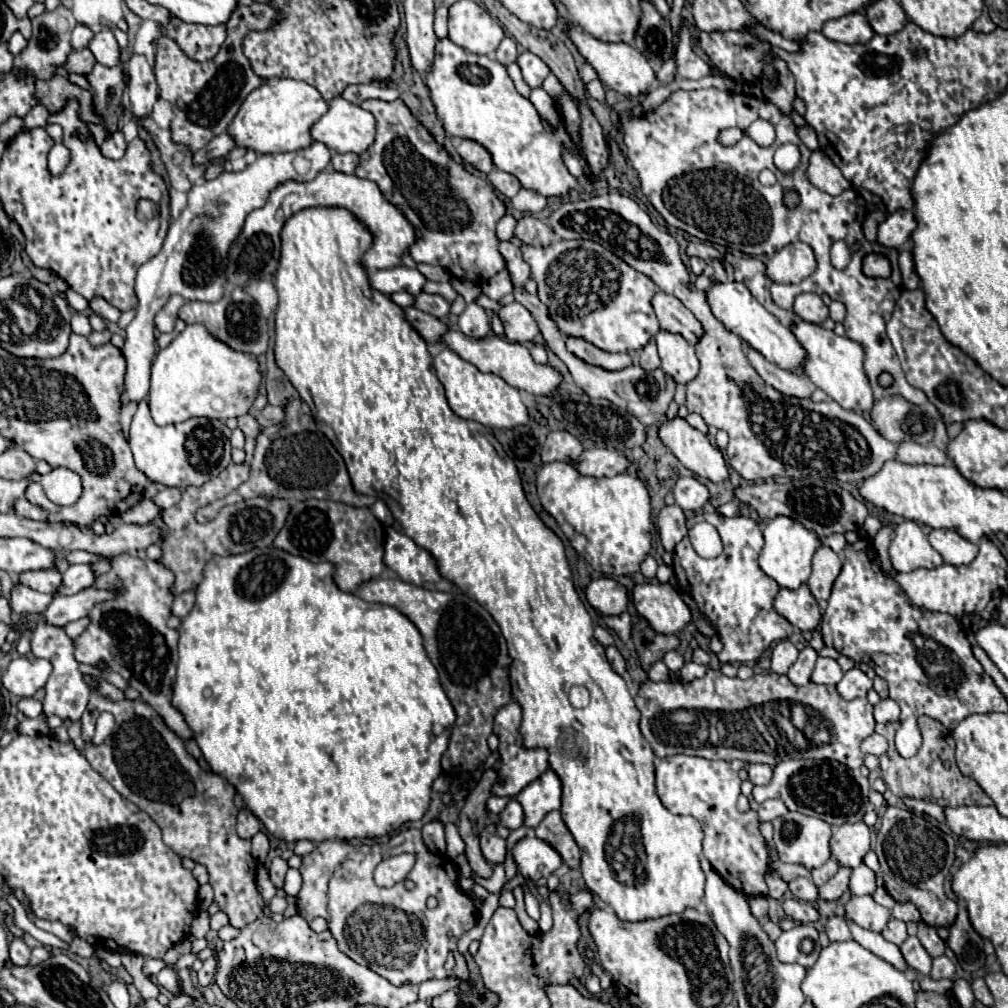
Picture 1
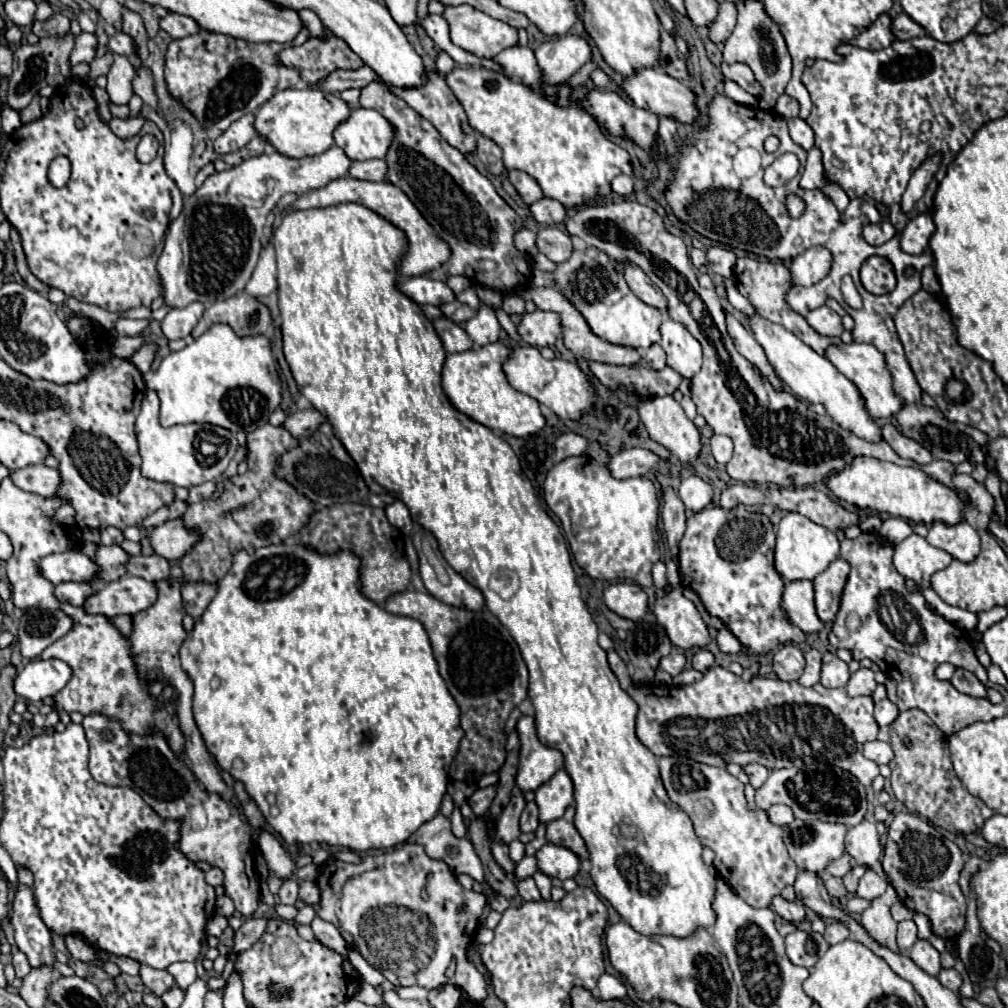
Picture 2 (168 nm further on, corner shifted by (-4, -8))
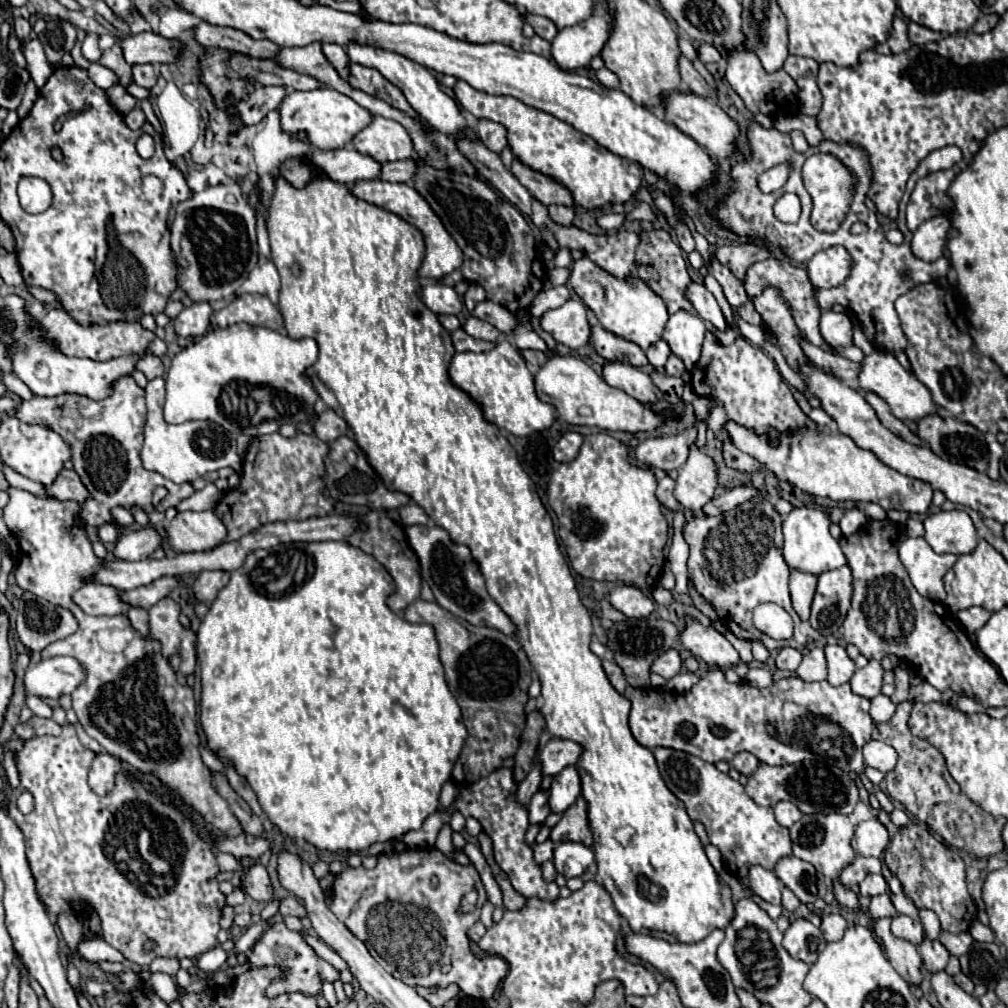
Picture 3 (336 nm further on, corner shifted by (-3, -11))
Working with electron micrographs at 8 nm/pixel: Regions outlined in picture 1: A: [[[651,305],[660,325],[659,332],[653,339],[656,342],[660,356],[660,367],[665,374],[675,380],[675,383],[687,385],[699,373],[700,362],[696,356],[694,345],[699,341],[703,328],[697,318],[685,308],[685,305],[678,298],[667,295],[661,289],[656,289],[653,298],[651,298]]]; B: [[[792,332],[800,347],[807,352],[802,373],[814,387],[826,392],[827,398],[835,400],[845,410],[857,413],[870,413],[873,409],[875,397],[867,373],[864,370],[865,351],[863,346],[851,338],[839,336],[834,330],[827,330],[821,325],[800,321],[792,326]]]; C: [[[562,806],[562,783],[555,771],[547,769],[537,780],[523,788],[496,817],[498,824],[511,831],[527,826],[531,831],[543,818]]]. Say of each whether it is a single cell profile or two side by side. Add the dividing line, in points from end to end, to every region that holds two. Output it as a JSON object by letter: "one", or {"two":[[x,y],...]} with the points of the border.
{"A":{"two":[[660,329],[676,332],[693,345]]},"B":"one","C":{"two":[[515,799],[520,803],[523,810],[524,824]]}}

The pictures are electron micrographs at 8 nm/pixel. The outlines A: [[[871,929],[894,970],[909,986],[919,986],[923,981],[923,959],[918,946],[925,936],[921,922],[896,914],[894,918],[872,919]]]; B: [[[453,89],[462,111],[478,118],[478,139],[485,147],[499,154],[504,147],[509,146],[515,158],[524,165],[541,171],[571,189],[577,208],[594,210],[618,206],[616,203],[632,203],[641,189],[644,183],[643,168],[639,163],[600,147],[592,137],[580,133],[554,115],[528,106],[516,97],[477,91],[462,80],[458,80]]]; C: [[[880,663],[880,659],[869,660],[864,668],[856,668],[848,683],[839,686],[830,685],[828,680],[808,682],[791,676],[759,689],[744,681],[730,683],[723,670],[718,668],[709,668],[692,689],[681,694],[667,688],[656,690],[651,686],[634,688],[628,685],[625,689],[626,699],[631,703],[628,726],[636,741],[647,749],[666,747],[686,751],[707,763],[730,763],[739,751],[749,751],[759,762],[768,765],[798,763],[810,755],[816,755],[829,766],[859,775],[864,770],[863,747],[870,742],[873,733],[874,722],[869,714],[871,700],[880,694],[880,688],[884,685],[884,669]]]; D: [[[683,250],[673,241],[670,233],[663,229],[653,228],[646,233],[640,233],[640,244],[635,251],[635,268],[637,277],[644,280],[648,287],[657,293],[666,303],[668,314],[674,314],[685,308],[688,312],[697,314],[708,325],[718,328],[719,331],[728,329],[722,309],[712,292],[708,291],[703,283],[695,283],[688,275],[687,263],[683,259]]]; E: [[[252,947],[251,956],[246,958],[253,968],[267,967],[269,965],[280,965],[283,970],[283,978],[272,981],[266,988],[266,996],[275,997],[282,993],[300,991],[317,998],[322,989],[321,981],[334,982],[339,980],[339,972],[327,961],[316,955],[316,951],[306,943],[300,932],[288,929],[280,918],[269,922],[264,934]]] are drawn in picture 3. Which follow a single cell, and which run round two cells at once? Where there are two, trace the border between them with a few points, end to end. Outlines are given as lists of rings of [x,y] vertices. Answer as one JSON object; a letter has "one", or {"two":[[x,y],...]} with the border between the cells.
{"A":{"two":[[891,918],[890,932],[898,938],[913,942],[917,946]]},"B":{"two":[[478,119],[483,117],[499,122],[506,130],[507,145]]},"C":{"two":[[849,682],[850,688],[854,692],[866,696],[870,700]]},"D":{"two":[[691,280],[682,290],[682,294],[696,313]]},"E":"one"}

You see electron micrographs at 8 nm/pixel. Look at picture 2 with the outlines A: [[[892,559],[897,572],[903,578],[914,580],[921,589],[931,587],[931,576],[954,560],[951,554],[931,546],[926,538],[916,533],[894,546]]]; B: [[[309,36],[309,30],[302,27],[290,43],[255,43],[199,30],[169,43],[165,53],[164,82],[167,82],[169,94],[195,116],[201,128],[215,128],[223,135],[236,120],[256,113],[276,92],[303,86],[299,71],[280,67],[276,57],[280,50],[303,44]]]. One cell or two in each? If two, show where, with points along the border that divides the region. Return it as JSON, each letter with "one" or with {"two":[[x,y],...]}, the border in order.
{"A":"one","B":"one"}

